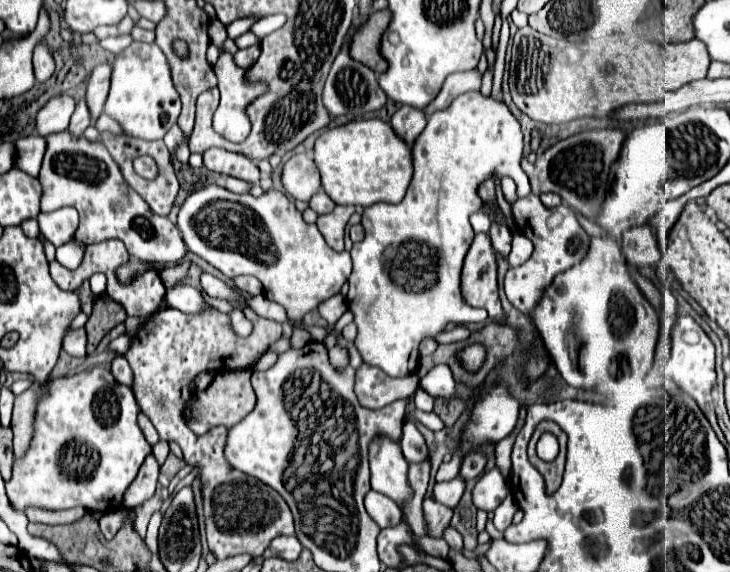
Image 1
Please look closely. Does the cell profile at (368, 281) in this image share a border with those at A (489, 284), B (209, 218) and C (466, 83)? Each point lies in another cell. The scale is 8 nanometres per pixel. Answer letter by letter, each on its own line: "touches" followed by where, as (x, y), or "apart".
A: touches (460, 283)
B: touches (352, 265)
C: touches (452, 101)

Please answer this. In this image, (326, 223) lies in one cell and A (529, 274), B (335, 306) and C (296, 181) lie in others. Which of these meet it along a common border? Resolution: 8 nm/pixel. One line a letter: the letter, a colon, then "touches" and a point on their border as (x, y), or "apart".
A: apart
B: apart
C: apart

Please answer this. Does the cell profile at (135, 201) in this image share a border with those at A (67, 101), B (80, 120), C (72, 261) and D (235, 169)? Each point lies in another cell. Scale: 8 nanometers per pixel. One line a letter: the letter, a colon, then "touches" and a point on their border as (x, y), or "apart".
A: touches (55, 132)
B: touches (72, 135)
C: touches (80, 241)
D: apart

